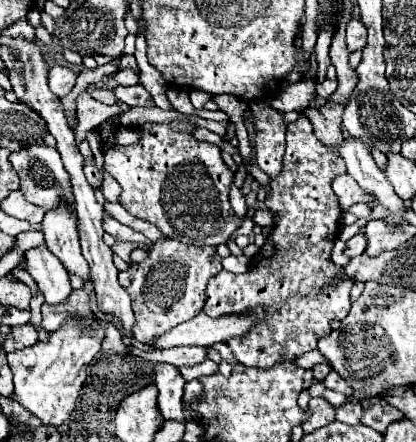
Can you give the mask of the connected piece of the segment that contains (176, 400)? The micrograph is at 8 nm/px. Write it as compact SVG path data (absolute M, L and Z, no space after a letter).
M156 362L154 364L154 378L158 388L158 406L166 420L184 420L182 414L182 392L184 392L184 378L180 370L172 364Z

